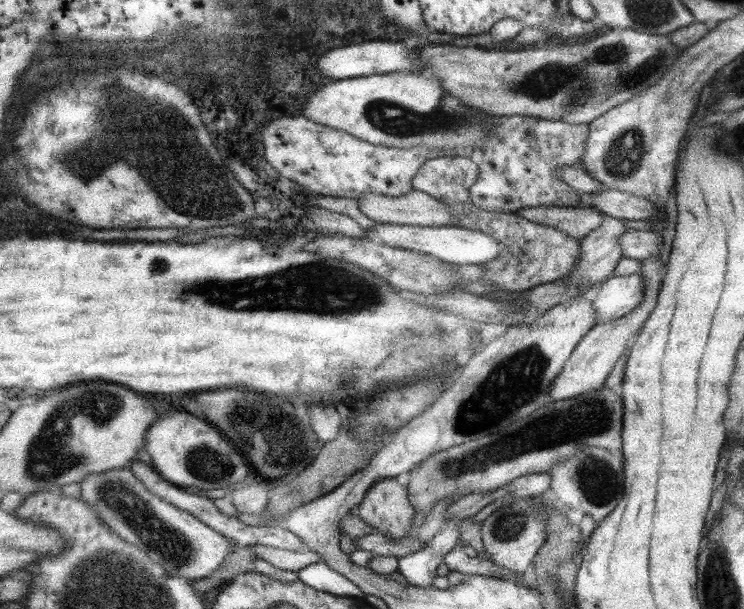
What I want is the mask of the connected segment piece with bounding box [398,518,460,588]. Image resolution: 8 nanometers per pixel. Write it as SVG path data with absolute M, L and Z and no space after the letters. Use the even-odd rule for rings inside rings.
M447 518L444 528L427 542L418 551L399 558L398 571L419 588L431 587L444 556L460 542L460 519Z

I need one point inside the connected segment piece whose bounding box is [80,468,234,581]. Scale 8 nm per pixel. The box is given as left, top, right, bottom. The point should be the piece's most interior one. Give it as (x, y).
(181, 544)

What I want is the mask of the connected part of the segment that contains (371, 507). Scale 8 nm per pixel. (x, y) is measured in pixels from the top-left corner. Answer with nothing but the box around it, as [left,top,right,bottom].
[356,478,417,538]

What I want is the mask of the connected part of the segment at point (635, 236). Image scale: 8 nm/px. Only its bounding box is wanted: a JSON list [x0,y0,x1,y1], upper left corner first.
[620,229,664,260]

